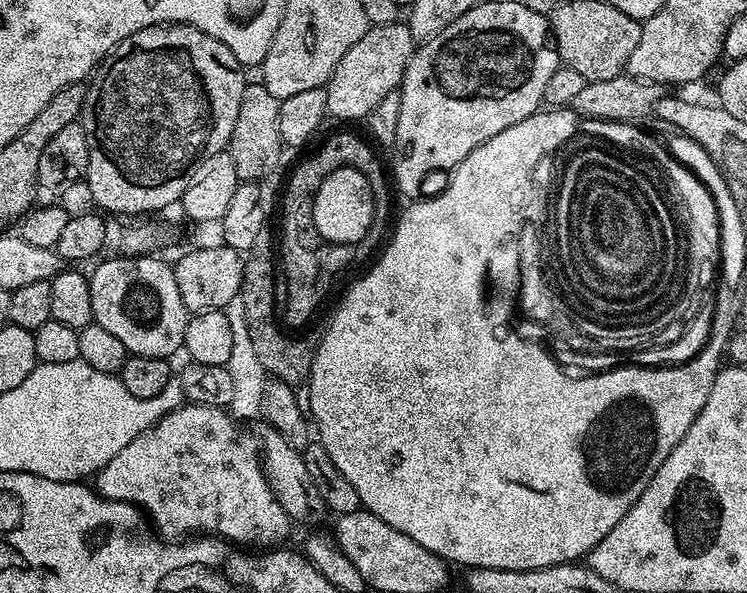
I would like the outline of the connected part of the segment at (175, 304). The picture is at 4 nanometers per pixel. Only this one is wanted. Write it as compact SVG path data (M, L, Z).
M152 254L117 256L117 260L101 259L101 264L88 276L93 321L106 326L131 355L172 358L184 347L190 315L182 302L182 294L178 294L173 265L155 260L157 257Z

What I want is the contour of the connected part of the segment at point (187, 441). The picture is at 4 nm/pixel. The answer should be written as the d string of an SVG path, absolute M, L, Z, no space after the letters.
M185 403L183 406L176 408L172 412L167 412L164 417L157 420L151 428L145 430L141 436L135 436L133 440L126 446L122 446L122 450L118 450L118 454L114 454L114 458L110 458L110 462L106 462L106 466L95 473L94 488L101 496L105 496L108 500L121 500L127 504L134 504L141 509L145 517L152 519L152 524L157 528L159 535L163 539L172 542L177 538L188 538L193 534L207 534L212 538L219 538L231 542L236 546L252 546L248 544L257 544L257 549L272 550L280 544L294 529L294 521L286 514L286 510L282 510L282 506L276 500L276 496L270 490L268 479L264 473L262 463L262 453L257 437L252 436L223 408L215 408L214 406L202 406L201 404Z

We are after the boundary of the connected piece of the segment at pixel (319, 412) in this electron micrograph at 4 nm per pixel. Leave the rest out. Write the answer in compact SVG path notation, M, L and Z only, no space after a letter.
M461 164L455 168L453 176L454 178L449 182L445 192L440 192L437 196L430 197L429 200L420 198L409 203L412 205L401 214L400 221L397 222L396 229L393 230L392 237L389 238L388 245L385 246L384 253L380 256L380 261L361 280L354 281L352 289L341 298L340 305L337 306L336 313L333 314L332 321L329 322L328 329L324 332L324 337L316 344L312 375L306 381L306 389L308 388L306 404L310 409L315 431L316 428L320 431L319 444L326 446L326 454L330 454L330 458L334 458L334 466L338 466L338 470L342 470L342 474L346 474L346 482L350 482L350 486L354 486L354 490L358 490L361 505L378 518L382 518L382 522L390 522L390 526L394 526L394 530L402 530L402 534L406 534L406 538L414 538L414 542L418 542L418 546L426 546L426 550L438 554L453 565L464 564L465 569L538 570L555 564L571 564L587 557L588 552L594 550L594 546L598 546L598 542L602 542L602 538L606 538L606 534L610 534L610 530L614 530L614 526L618 526L618 522L622 522L622 518L628 513L630 506L634 506L634 502L638 502L642 490L646 490L646 486L650 486L654 474L662 466L662 462L666 462L670 450L674 450L674 446L678 446L678 442L682 442L686 430L690 430L694 418L698 418L702 406L706 406L706 398L710 398L710 386L722 367L720 356L722 360L726 352L726 344L723 339L716 339L716 336L709 337L701 352L684 364L675 366L627 366L628 368L610 370L608 368L597 371L594 378L574 376L565 372L557 361L555 364L554 361L548 360L550 358L548 352L540 352L536 344L526 342L526 340L524 344L523 338L516 336L517 329L510 326L508 307L510 300L518 295L518 289L521 287L519 259L507 260L506 257L500 256L500 252L502 253L502 250L506 249L506 238L510 232L504 232L504 228L500 228L500 224L492 224L492 220L488 220L488 212L484 212L484 216L480 216L480 184L476 184L476 188L472 188L472 192L468 192L468 172L464 172Z

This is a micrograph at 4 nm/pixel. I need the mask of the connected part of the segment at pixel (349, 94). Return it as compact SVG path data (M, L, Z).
M407 23L377 24L369 27L368 32L362 34L362 38L358 38L358 42L354 42L354 46L350 46L350 50L346 50L342 62L338 62L334 74L328 79L326 85L328 94L327 115L329 117L337 116L340 120L363 121L367 118L374 110L374 106L378 106L378 102L382 102L382 98L386 98L386 94L399 89L406 74L406 66L417 47L417 41L413 40Z

